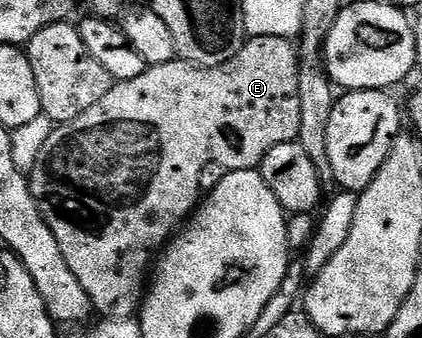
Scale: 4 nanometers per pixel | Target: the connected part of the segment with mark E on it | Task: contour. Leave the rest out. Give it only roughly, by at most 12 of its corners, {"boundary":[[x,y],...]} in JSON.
{"boundary":[[297,47],[115,83],[28,186],[97,315],[132,318],[206,164],[301,123]]}

